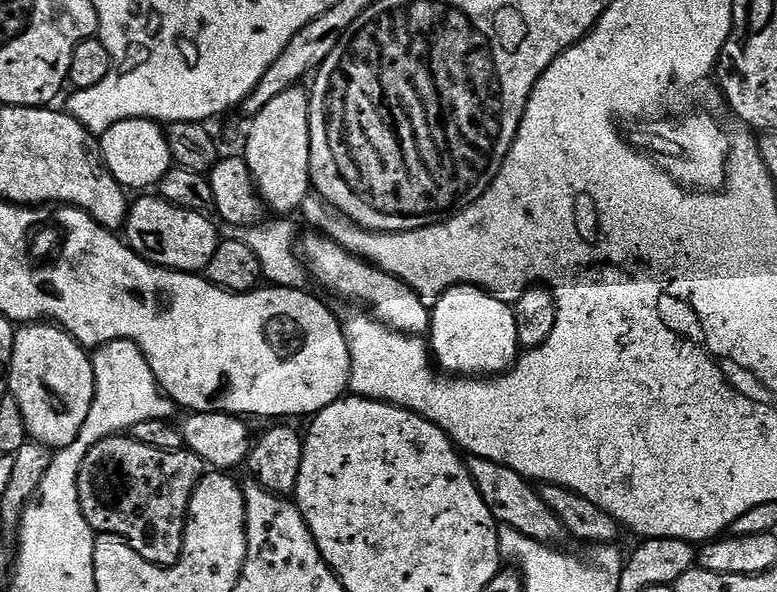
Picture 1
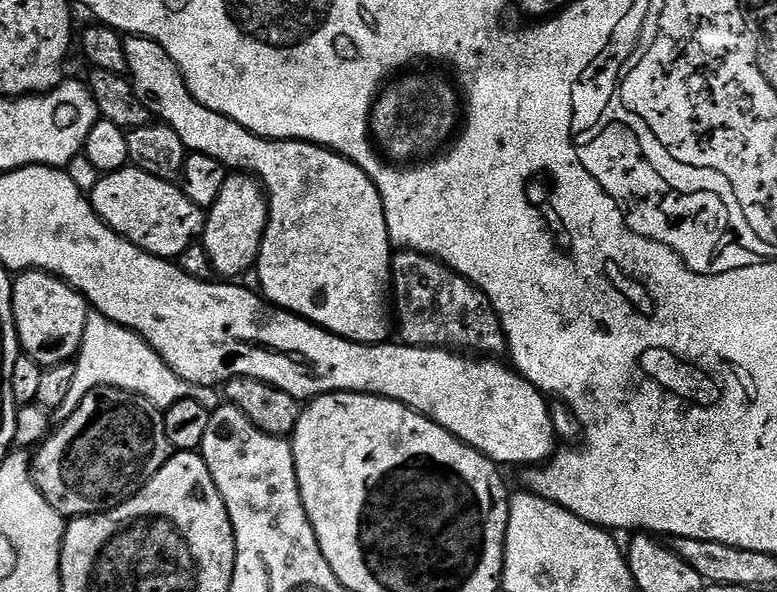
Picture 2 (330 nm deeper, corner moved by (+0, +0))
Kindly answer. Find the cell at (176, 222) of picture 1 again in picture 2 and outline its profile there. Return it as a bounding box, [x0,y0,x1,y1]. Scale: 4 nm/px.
[90,168,206,258]

